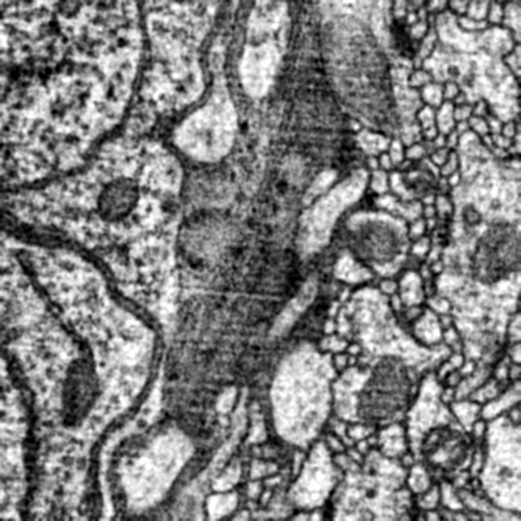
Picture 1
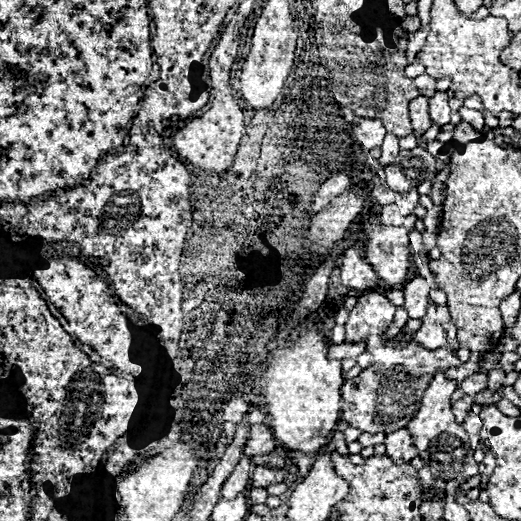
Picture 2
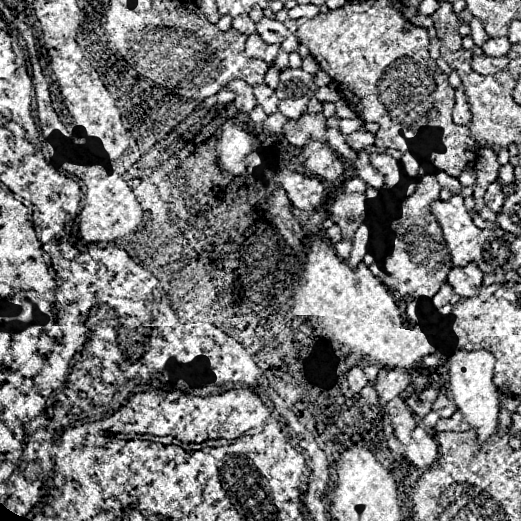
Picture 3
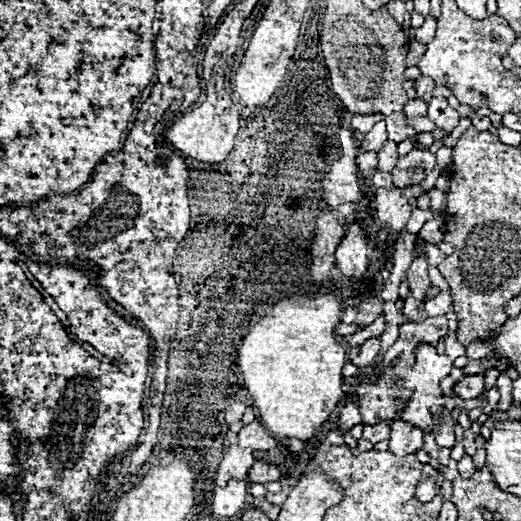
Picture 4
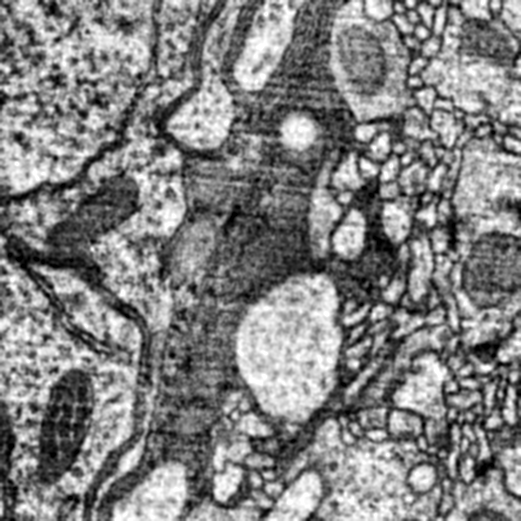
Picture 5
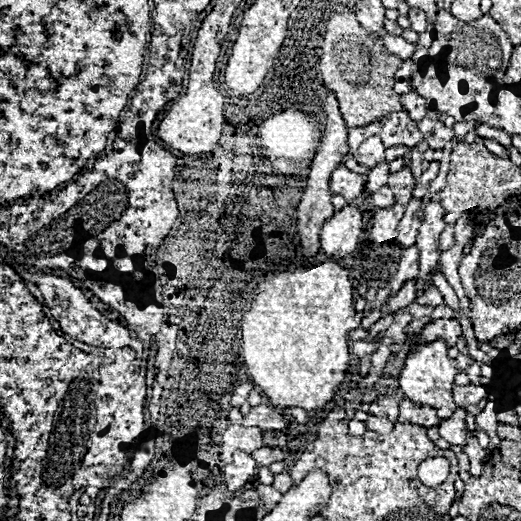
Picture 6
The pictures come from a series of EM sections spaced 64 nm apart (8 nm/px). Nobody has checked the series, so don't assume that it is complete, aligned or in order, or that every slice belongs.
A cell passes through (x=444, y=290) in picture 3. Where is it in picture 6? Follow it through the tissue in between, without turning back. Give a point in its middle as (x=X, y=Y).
(x=389, y=409)

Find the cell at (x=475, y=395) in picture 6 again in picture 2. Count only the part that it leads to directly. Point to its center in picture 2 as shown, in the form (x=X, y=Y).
(x=473, y=386)

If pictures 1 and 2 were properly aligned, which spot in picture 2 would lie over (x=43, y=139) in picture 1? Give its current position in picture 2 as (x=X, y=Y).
(x=49, y=149)

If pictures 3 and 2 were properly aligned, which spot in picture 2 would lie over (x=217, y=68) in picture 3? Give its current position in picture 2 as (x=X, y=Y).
(x=374, y=96)

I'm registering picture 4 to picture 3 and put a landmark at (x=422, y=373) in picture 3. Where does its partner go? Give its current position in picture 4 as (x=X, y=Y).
(x=283, y=454)

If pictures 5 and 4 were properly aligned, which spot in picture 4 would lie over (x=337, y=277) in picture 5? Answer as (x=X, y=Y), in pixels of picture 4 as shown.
(x=340, y=286)

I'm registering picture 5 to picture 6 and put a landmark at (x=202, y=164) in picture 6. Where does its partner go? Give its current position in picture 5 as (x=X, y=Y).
(x=212, y=159)

